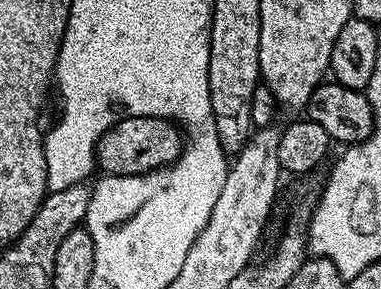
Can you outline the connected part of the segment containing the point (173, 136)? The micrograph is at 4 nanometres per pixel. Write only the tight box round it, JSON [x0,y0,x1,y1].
[96,116,179,175]

